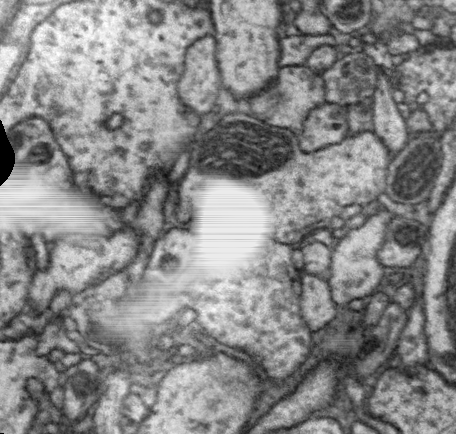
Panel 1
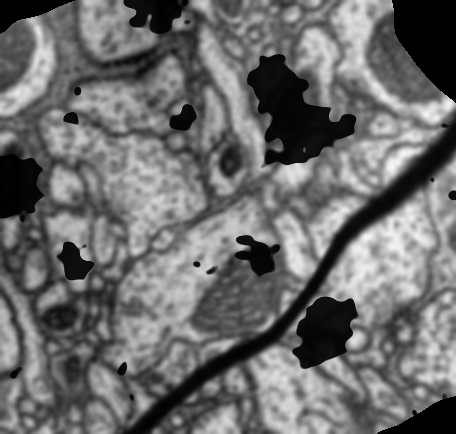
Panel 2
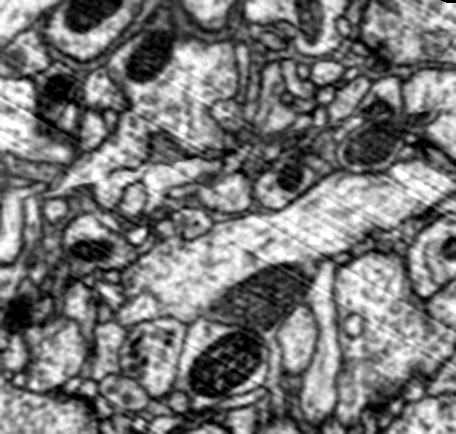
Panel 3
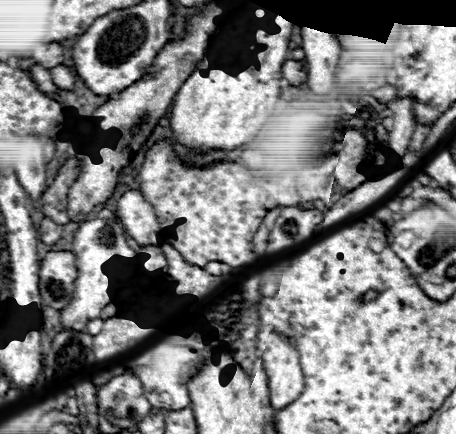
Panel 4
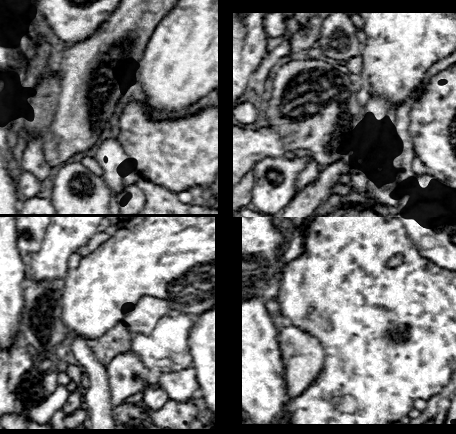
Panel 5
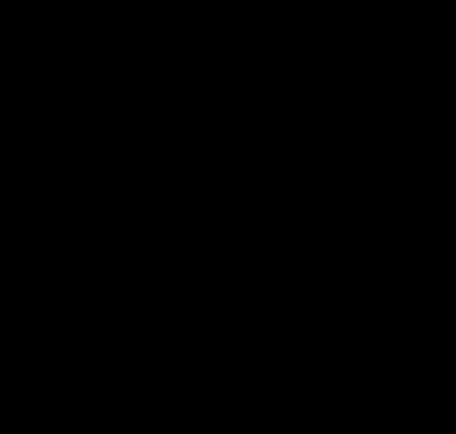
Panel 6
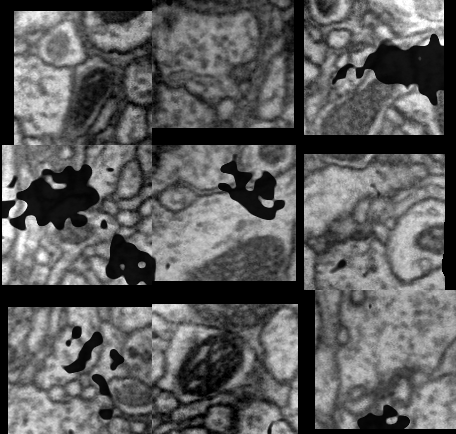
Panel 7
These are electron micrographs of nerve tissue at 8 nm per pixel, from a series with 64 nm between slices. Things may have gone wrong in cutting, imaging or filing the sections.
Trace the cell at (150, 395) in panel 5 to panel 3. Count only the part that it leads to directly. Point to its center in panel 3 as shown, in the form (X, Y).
(179, 402)

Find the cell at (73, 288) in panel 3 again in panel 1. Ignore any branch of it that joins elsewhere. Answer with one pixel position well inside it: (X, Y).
(389, 125)

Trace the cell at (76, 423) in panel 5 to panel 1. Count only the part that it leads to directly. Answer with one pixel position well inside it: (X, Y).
(405, 41)

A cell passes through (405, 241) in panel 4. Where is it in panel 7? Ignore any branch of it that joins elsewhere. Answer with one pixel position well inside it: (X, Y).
(424, 236)

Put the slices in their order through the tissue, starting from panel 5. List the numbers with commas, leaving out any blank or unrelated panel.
5, 4, 1, 2, 7, 3

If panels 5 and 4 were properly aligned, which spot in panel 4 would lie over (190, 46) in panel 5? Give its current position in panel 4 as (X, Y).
(218, 107)

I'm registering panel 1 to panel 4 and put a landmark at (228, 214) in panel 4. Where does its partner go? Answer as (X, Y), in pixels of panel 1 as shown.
(230, 285)

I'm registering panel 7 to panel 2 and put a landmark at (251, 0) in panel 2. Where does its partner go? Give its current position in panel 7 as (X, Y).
(346, 9)

